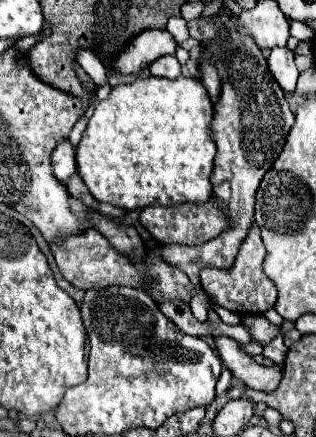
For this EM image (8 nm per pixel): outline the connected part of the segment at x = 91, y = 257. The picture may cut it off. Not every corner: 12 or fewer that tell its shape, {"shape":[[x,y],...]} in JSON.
{"shape":[[94,228],[48,242],[80,290],[134,286],[190,304],[196,288],[160,256],[134,264]]}

